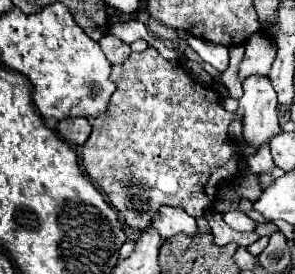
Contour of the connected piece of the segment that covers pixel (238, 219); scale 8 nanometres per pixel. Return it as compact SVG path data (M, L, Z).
M231 209L229 213L223 213L223 219L225 223L235 229L235 231L253 231L255 229L255 221L249 219L243 211L239 209Z

